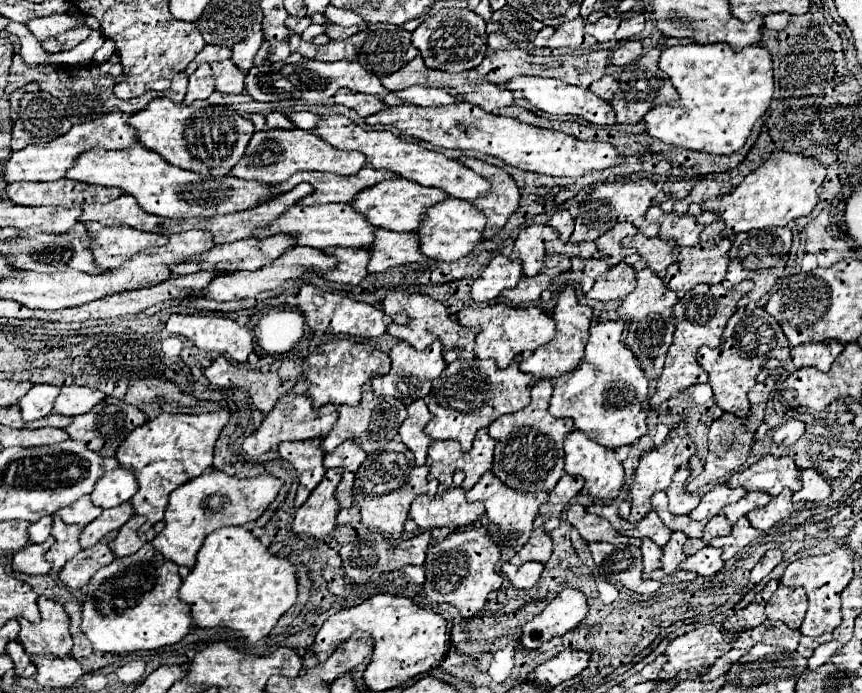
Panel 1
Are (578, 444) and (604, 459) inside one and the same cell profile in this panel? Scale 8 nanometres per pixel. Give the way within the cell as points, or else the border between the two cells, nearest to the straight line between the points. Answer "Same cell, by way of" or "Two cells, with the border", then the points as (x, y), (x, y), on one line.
Same cell, by way of (602, 458)

